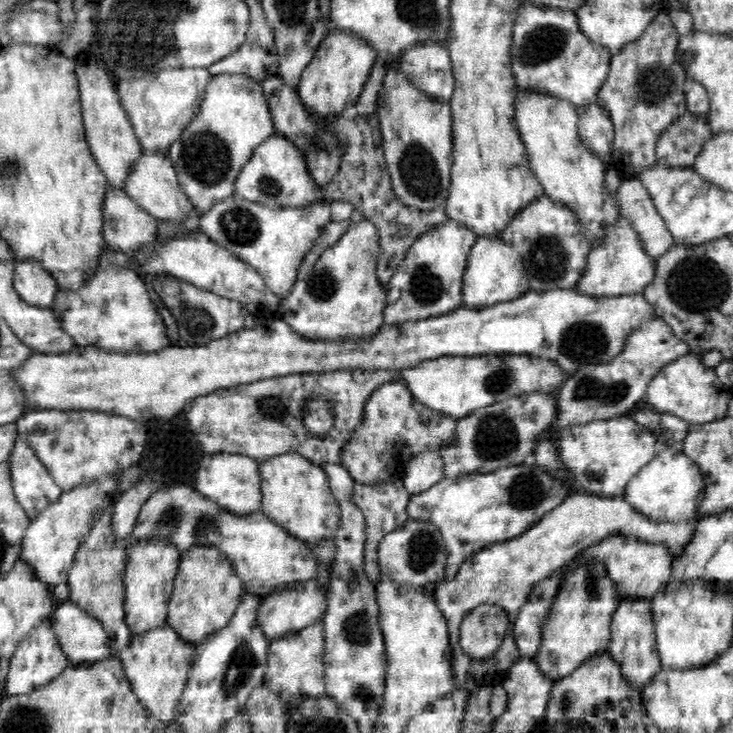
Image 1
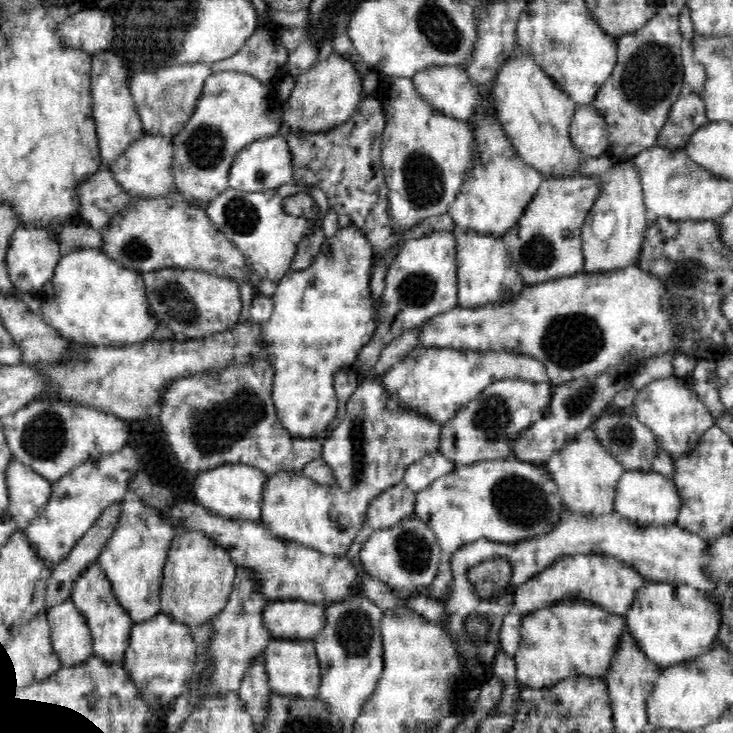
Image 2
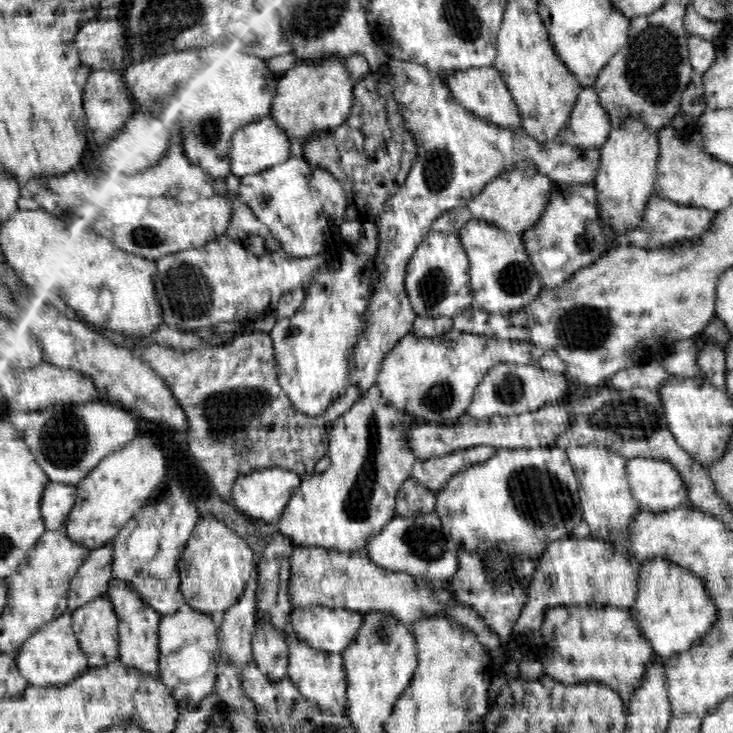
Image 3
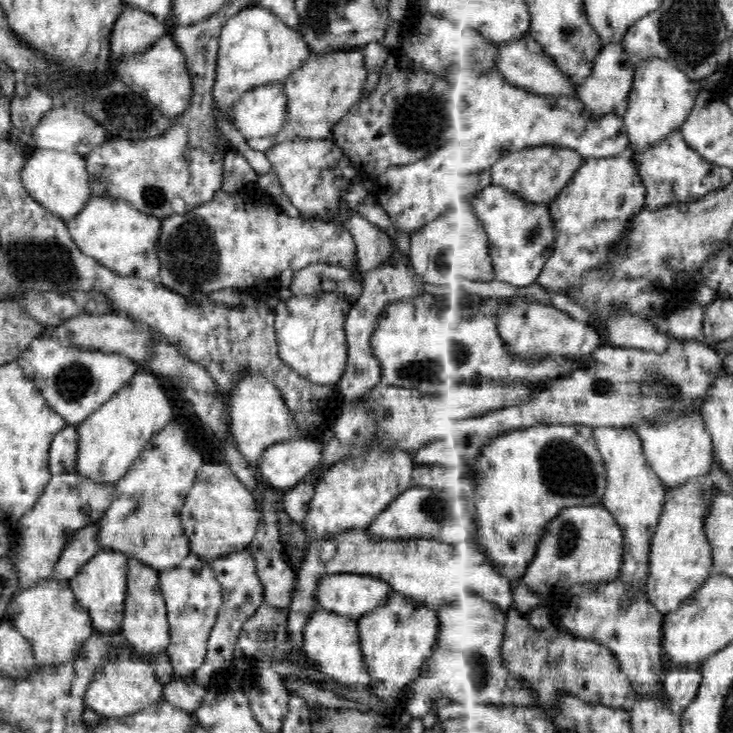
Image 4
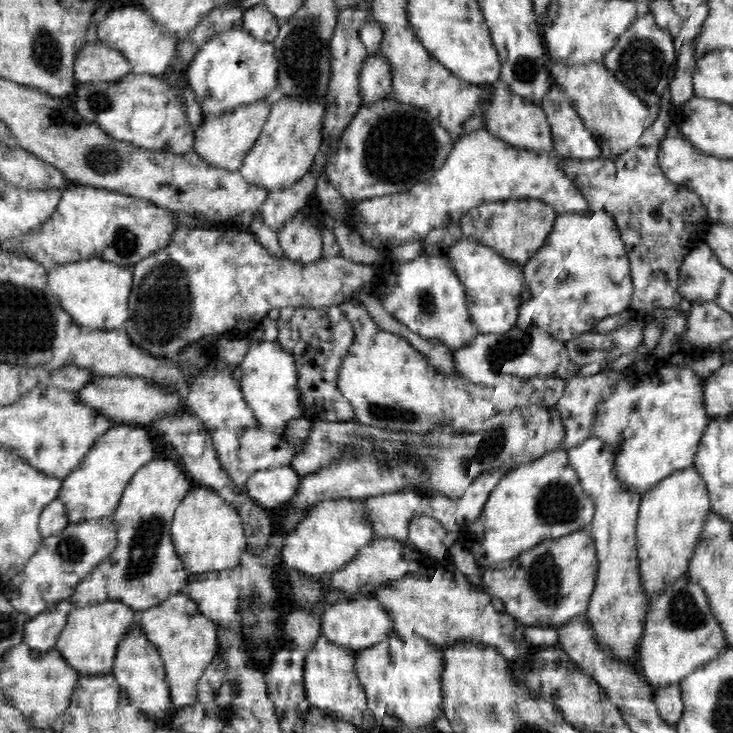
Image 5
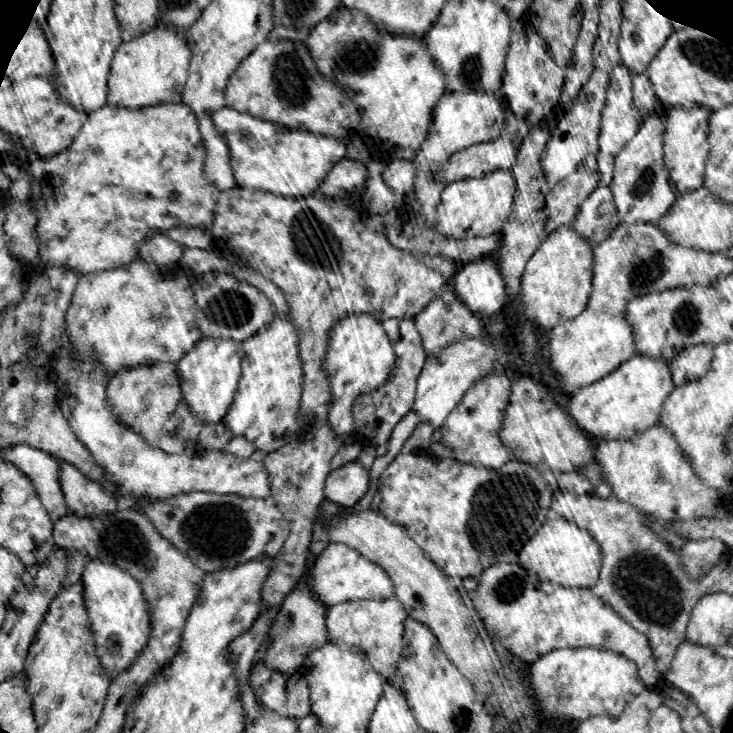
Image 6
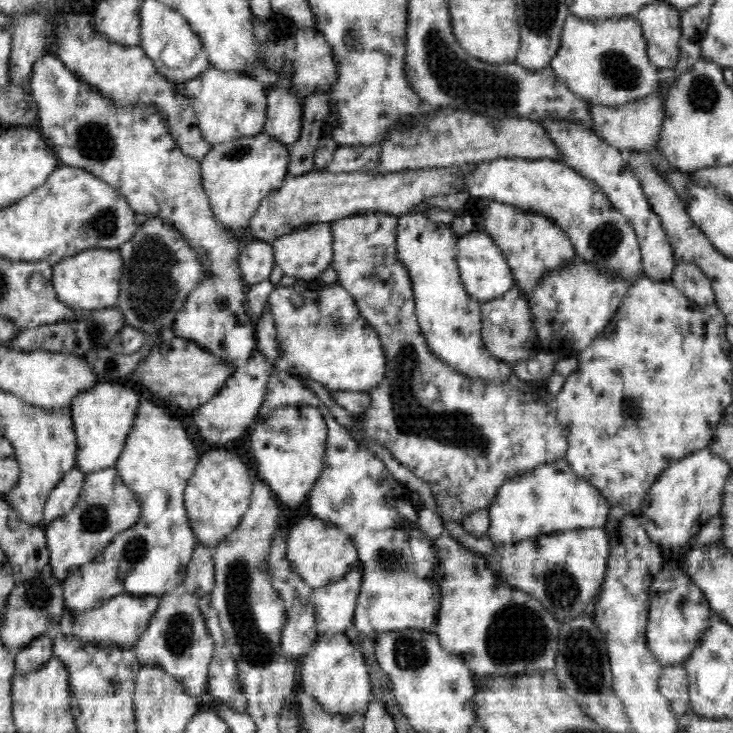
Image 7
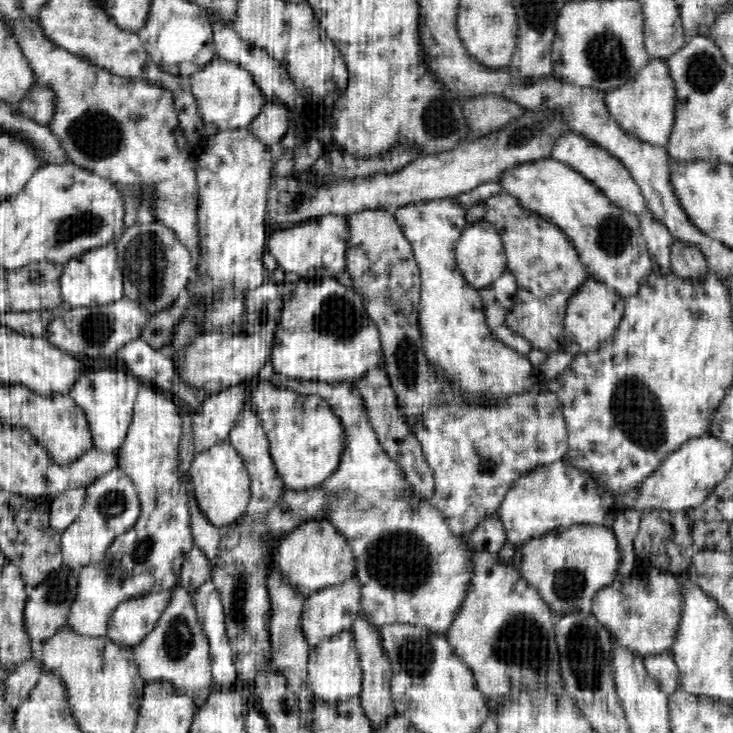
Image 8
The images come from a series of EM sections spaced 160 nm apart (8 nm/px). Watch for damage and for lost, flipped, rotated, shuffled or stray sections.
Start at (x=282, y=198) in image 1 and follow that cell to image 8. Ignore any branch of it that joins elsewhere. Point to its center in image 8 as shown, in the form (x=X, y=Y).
(x=227, y=97)

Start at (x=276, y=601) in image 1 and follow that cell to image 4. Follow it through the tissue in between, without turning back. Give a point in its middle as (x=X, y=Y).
(x=354, y=596)

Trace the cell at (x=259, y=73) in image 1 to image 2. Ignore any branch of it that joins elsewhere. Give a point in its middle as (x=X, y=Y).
(x=264, y=56)

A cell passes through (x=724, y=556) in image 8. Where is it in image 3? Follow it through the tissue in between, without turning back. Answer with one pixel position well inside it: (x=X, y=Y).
(x=706, y=546)

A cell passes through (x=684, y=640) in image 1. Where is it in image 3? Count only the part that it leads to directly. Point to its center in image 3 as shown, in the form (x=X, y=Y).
(x=674, y=611)

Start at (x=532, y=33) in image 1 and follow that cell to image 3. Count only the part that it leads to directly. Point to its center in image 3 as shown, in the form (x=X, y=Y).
(x=585, y=29)

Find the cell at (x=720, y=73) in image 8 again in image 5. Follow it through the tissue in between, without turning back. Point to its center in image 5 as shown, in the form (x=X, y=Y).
(x=714, y=127)

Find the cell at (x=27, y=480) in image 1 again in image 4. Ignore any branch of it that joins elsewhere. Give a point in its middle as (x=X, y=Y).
(x=63, y=452)

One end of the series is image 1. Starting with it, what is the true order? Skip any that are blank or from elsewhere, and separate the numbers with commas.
1, 2, 3, 4, 5, 6, 7, 8

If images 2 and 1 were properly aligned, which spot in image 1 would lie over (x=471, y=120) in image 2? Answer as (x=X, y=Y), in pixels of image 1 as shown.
(x=471, y=106)

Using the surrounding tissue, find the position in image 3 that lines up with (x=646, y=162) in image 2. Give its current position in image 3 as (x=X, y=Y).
(x=652, y=158)

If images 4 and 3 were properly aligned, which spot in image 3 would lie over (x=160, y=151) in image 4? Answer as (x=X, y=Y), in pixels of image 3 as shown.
(x=140, y=187)

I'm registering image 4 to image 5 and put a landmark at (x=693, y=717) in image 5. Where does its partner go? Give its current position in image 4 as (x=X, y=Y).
(x=707, y=687)

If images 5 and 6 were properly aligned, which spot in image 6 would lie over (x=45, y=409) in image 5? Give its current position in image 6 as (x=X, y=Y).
(x=653, y=480)

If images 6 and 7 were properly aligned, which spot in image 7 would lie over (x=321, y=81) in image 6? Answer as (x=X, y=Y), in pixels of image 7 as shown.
(x=522, y=595)

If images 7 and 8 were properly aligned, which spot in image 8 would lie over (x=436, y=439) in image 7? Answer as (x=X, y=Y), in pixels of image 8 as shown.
(x=444, y=433)

